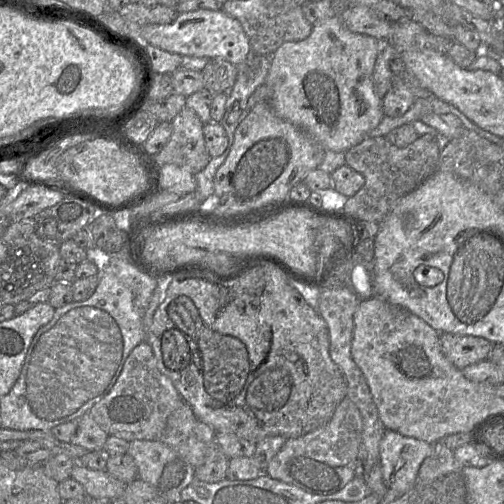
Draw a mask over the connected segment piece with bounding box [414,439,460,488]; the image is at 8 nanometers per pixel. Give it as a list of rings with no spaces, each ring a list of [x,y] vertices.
[[[443,439],[430,444],[431,452],[419,468],[414,488],[425,486],[448,473],[460,471],[454,458],[454,451],[446,446]]]

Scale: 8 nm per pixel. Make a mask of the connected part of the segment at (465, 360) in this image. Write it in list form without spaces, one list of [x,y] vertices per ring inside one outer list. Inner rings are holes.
[[[440,333],[440,346],[445,357],[458,369],[488,359],[493,343],[482,337]]]

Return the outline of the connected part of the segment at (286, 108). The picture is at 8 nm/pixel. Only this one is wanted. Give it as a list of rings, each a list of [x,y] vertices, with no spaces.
[[[336,12],[335,15],[315,23],[312,27],[311,34],[304,40],[298,42],[285,42],[271,55],[271,66],[265,79],[267,84],[273,90],[273,97],[270,101],[274,113],[305,132],[308,136],[318,142],[325,150],[334,152],[346,152],[350,148],[360,144],[367,137],[367,134],[378,126],[383,117],[382,98],[376,93],[372,79],[373,70],[378,53],[382,47],[382,42],[377,39],[350,31],[342,20],[341,13]]]

